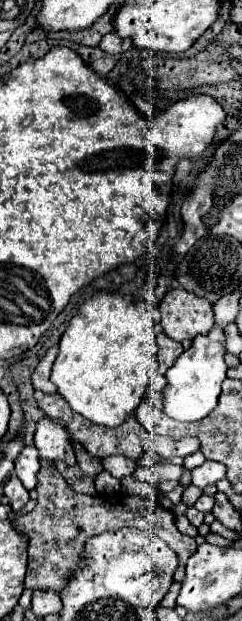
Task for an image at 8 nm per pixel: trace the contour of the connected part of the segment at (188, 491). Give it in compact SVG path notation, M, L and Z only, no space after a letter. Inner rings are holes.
M190 484L187 488L185 488L182 494L182 502L187 504L188 507L194 506L195 502L203 494L202 490Z

